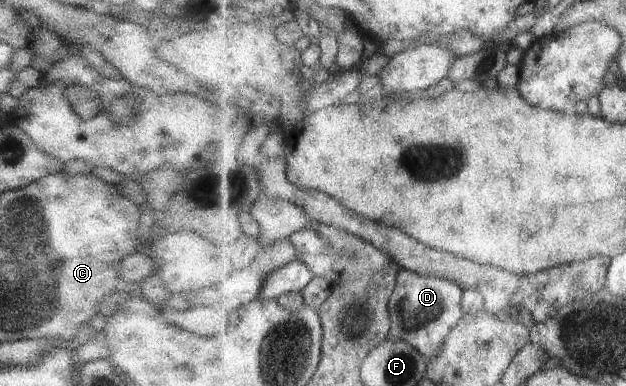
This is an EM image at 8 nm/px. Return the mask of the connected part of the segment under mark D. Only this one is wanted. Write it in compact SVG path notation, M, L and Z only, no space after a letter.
M402 269L397 274L397 286L390 300L390 339L406 340L428 360L440 358L444 342L464 317L464 290L454 280Z

